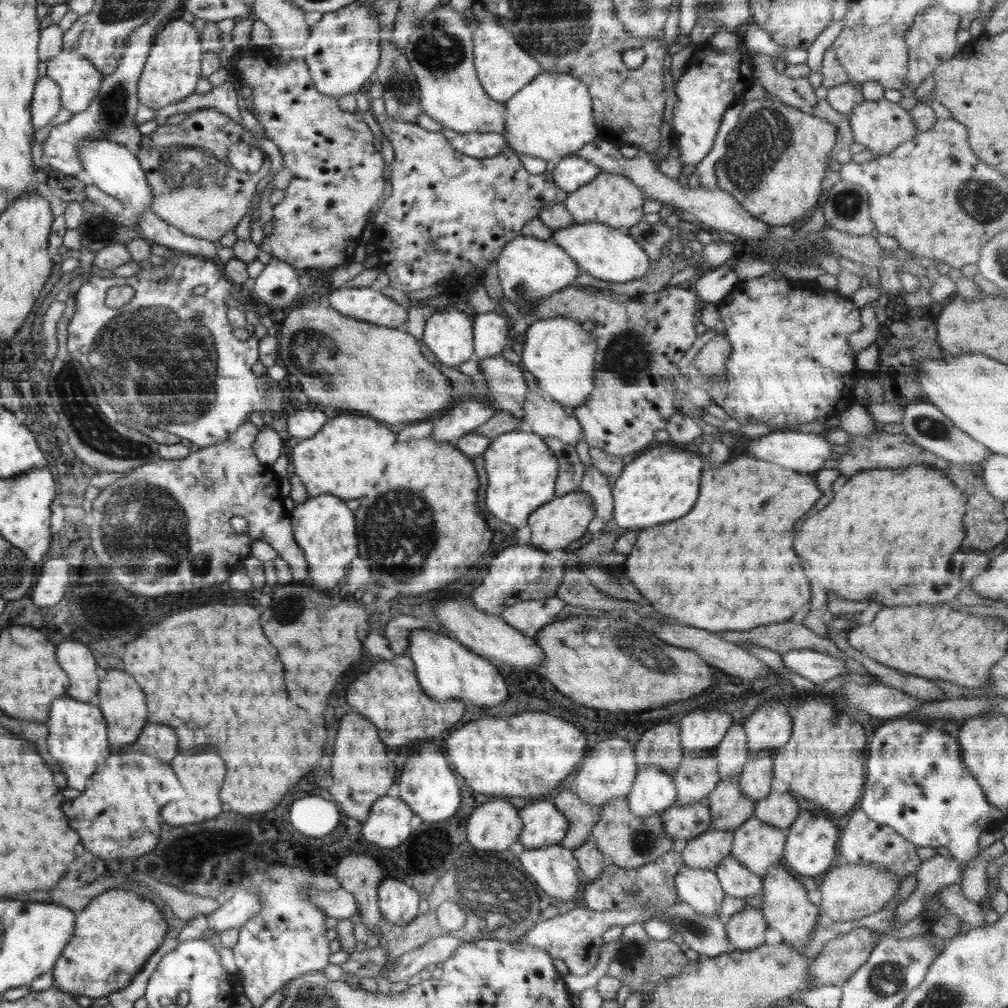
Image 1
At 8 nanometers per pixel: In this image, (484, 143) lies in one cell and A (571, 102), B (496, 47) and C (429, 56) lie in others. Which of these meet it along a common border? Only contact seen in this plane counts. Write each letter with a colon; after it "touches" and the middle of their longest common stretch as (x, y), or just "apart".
A: touches (506, 141)
B: apart
C: touches (473, 131)

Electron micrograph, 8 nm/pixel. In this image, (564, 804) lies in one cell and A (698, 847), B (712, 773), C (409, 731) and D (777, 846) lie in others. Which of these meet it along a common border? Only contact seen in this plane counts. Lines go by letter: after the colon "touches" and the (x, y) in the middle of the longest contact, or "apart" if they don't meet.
A: apart
B: apart
C: apart
D: apart

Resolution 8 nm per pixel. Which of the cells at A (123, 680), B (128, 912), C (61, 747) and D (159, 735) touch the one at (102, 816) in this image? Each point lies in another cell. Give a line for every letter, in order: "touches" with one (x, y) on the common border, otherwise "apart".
A: touches (124, 744)
B: apart
C: touches (95, 771)
D: touches (151, 754)

